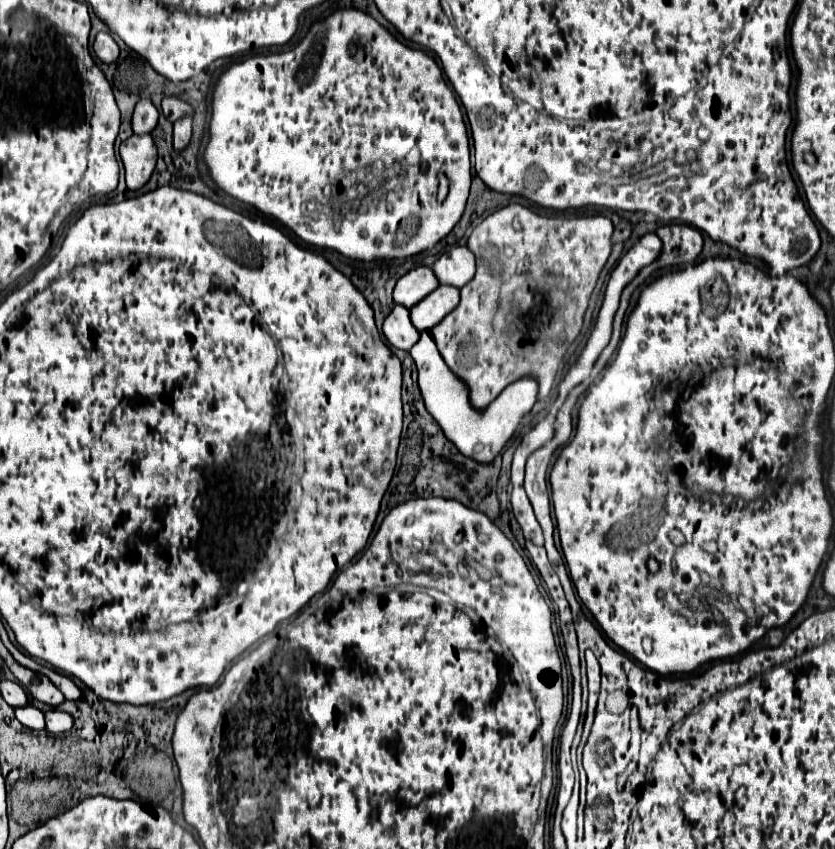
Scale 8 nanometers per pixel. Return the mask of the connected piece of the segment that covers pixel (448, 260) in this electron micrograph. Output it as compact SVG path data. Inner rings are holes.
M455 246L433 264L433 272L439 284L463 288L475 274L475 256L465 246Z

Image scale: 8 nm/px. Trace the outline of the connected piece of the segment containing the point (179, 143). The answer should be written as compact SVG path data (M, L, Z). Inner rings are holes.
M181 116L181 118L173 124L173 128L175 128L173 146L175 146L177 150L181 150L181 148L187 146L187 142L189 142L189 138L191 138L191 122L193 122L191 116Z

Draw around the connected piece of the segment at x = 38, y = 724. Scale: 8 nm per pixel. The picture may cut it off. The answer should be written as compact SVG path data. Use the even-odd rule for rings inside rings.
M23 706L23 708L15 708L15 718L23 724L23 726L27 726L27 728L31 728L31 730L43 730L45 728L45 716L43 716L43 712L39 710L39 708L35 708L35 706Z

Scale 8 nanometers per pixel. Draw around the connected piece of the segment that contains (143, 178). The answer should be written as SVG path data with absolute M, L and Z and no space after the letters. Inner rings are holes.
M149 134L143 136L131 136L127 138L121 148L121 160L125 168L125 182L129 190L139 190L147 184L155 170L157 162L157 148L153 144L153 138Z

